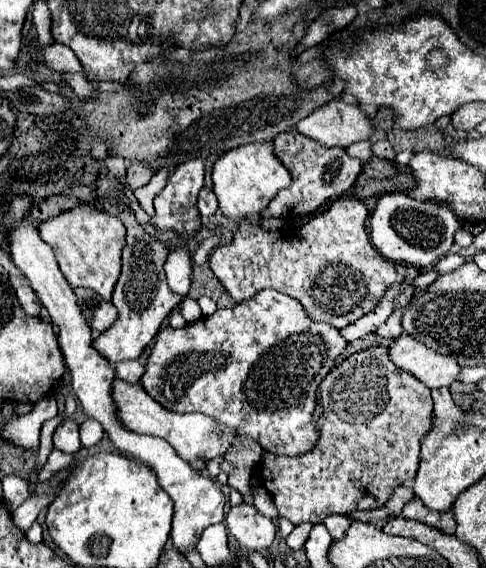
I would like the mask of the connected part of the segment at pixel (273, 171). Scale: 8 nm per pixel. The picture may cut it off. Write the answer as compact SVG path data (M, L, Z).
M252 142L240 148L228 150L220 156L212 168L214 194L218 198L220 210L228 218L244 218L248 216L254 224L260 220L260 212L270 204L270 200L284 188L290 186L288 168L274 156L272 142Z

